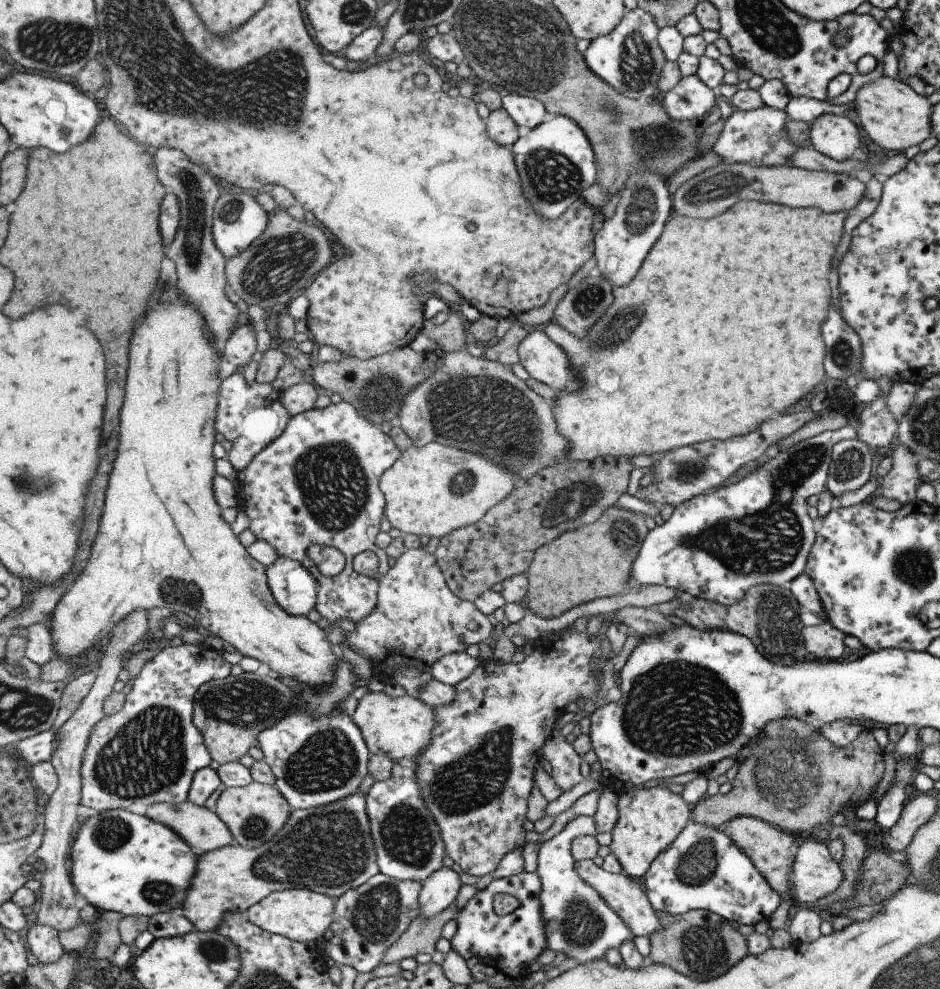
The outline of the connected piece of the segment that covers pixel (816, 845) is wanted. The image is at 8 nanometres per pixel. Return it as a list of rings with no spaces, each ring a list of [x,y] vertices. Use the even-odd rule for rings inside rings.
[[[812,836],[808,838],[796,837],[796,851],[791,863],[791,897],[795,905],[811,904],[818,898],[832,893],[842,880],[842,872],[839,870],[838,862],[835,862],[826,847],[826,841],[819,841]]]

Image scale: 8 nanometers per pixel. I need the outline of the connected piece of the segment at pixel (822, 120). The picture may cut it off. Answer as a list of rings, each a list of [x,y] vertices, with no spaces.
[[[820,114],[808,122],[809,146],[836,161],[860,155],[859,132],[844,115]]]

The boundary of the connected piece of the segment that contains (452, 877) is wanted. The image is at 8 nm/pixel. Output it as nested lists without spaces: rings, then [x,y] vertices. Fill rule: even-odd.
[[[446,866],[434,870],[424,882],[420,894],[420,905],[424,917],[435,916],[455,900],[459,887],[458,873]]]

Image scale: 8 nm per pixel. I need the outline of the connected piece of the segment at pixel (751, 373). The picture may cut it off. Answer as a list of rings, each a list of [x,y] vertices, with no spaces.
[[[739,200],[727,212],[715,218],[695,218],[673,214],[665,223],[661,234],[643,259],[635,278],[623,287],[612,288],[612,303],[604,310],[598,321],[581,338],[574,337],[566,328],[549,320],[540,326],[543,334],[551,342],[559,345],[569,357],[569,364],[582,384],[573,393],[557,391],[557,401],[552,403],[556,431],[568,442],[566,460],[591,460],[608,454],[609,457],[630,457],[635,454],[653,455],[666,453],[671,449],[683,448],[701,441],[722,441],[755,431],[763,420],[775,419],[802,396],[811,393],[811,388],[823,384],[826,395],[835,397],[834,402],[853,401],[848,383],[826,375],[823,364],[825,346],[819,334],[819,326],[827,316],[829,308],[829,272],[831,256],[843,232],[843,220],[847,212],[823,212],[819,207],[787,208],[781,204],[759,204],[759,202]]]

